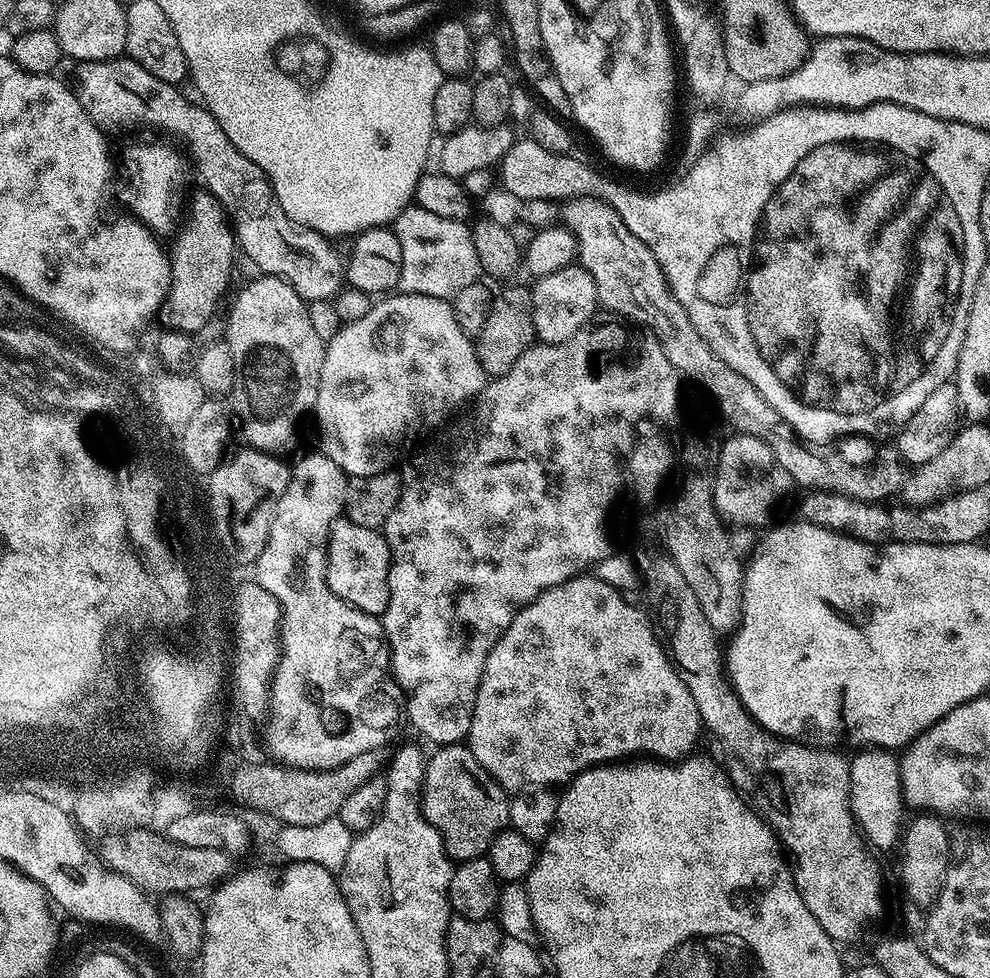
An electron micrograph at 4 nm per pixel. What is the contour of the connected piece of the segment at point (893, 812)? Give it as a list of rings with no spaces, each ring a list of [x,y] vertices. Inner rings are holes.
[[[864,746],[857,752],[860,753],[848,760],[852,813],[856,816],[856,823],[859,824],[861,833],[873,845],[892,844],[895,840],[896,844],[902,836],[900,819],[906,813],[904,795],[900,791],[900,761],[897,753],[875,746]]]

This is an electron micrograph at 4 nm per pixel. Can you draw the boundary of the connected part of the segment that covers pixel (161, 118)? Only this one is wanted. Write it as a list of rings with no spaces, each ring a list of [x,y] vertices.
[[[131,58],[81,60],[75,67],[76,97],[101,129],[153,128],[188,144],[188,152],[204,179],[203,187],[218,198],[227,212],[239,251],[260,268],[256,270],[286,280],[305,302],[332,300],[341,290],[346,280],[346,264],[332,249],[333,241],[290,219],[282,210],[268,175],[226,138],[226,130],[218,126],[214,114],[203,103],[191,104],[177,85],[162,82]]]

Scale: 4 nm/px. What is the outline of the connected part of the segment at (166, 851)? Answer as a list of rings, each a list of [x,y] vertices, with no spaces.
[[[147,828],[127,829],[128,838],[122,838],[122,848],[112,840],[104,847],[101,859],[112,871],[124,870],[124,876],[140,887],[141,891],[159,895],[174,892],[192,893],[223,881],[230,873],[232,858],[229,854],[212,848],[194,848],[181,845],[167,835]]]

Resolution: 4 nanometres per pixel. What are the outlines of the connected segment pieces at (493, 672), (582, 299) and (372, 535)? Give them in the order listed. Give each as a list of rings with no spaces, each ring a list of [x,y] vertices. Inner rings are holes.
[[[581,574],[573,580],[567,580],[558,586],[546,589],[534,602],[527,604],[512,619],[510,626],[504,629],[502,635],[496,639],[496,644],[486,658],[486,666],[482,674],[482,682],[478,686],[466,743],[474,754],[474,758],[478,758],[482,770],[486,770],[488,775],[509,793],[515,794],[529,784],[567,785],[568,781],[575,778],[579,772],[583,772],[585,768],[595,768],[609,762],[621,761],[627,757],[624,756],[627,752],[649,754],[651,757],[661,758],[666,762],[674,762],[695,749],[692,747],[695,746],[700,732],[702,733],[702,725],[698,706],[694,706],[694,697],[690,695],[690,690],[686,690],[686,682],[680,677],[665,645],[663,643],[660,645],[660,640],[656,637],[656,632],[652,629],[647,614],[623,598],[625,597],[620,590],[612,588],[600,580],[596,574]]]
[[[579,266],[554,270],[554,274],[541,276],[533,284],[536,285],[531,285],[530,291],[534,326],[537,337],[546,344],[561,344],[577,336],[600,304],[594,278]]]
[[[347,518],[332,522],[332,532],[328,536],[328,585],[338,598],[366,614],[383,617],[388,605],[391,561],[388,543],[377,529],[358,526],[358,522],[350,522]]]

